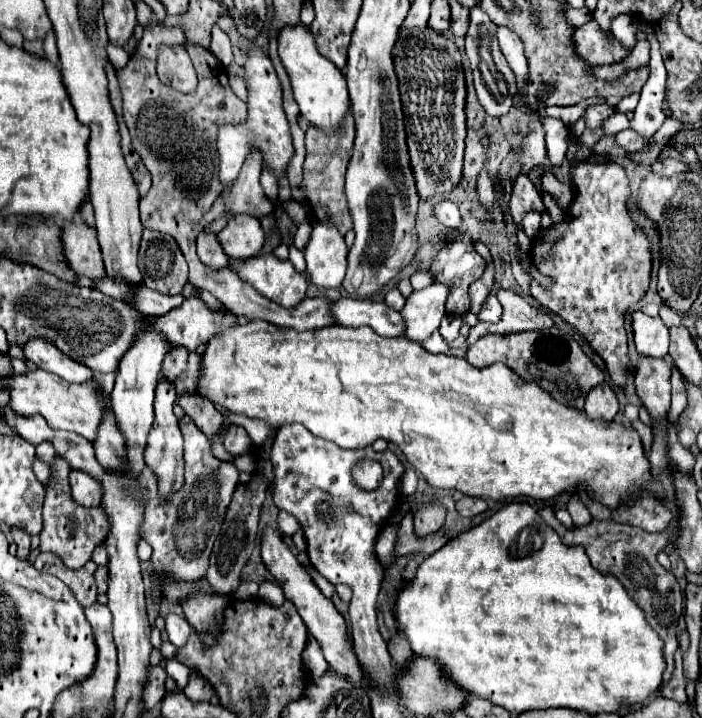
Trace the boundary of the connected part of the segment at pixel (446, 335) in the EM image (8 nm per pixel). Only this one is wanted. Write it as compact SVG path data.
M445 315L443 321L441 321L441 327L439 327L439 333L441 333L441 337L451 345L451 343L459 337L459 329L461 329L461 325L463 325L461 317Z

